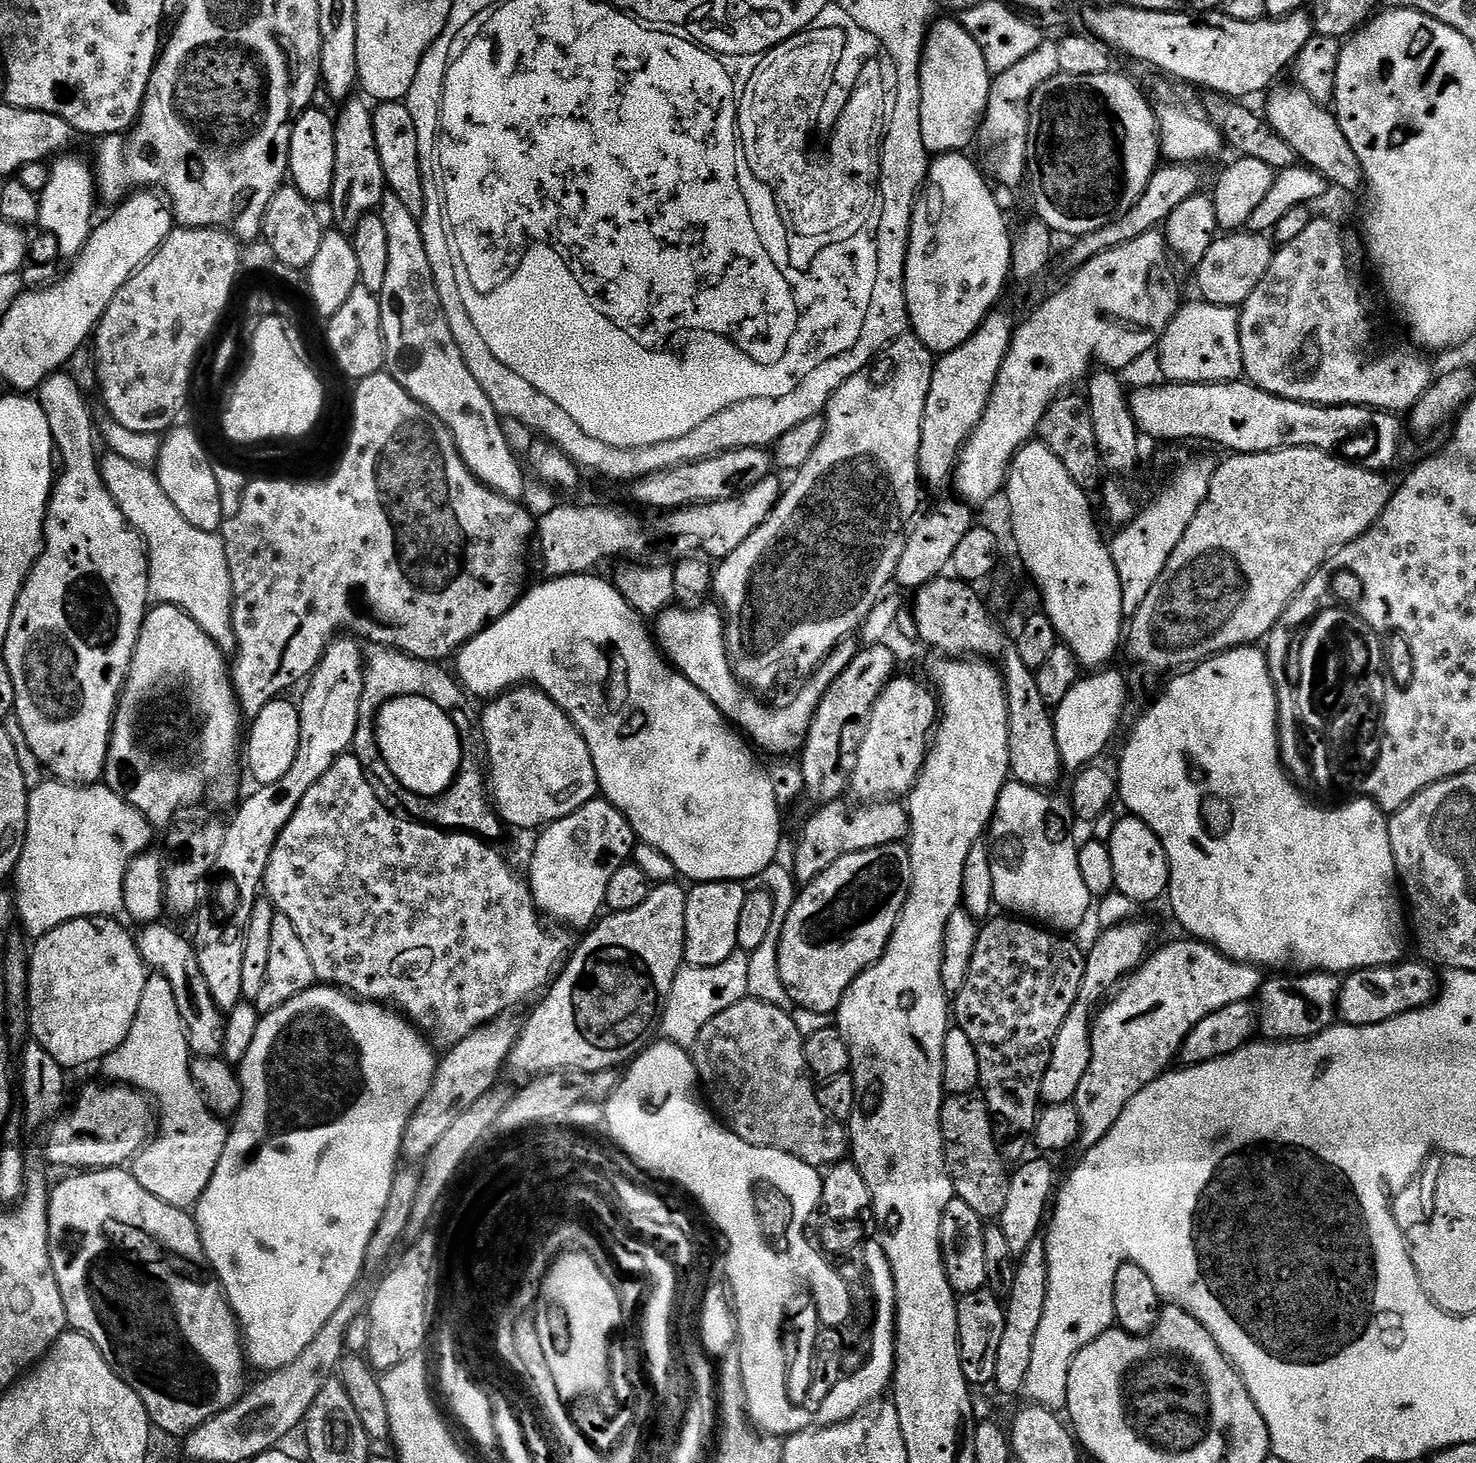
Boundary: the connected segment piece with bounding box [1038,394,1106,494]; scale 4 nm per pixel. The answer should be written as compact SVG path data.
M1068 395L1057 396L1046 410L1040 423L1038 436L1042 443L1058 457L1058 462L1062 462L1062 466L1066 466L1070 478L1074 478L1074 482L1078 482L1078 486L1085 492L1092 494L1095 493L1096 487L1096 491L1101 487L1102 481L1105 479L1103 476L1106 476L1106 469L1104 463L1100 461L1100 451L1094 434L1094 422L1087 399L1083 395Z

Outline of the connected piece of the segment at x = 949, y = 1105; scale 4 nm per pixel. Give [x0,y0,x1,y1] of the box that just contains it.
[940,1095,1010,1221]

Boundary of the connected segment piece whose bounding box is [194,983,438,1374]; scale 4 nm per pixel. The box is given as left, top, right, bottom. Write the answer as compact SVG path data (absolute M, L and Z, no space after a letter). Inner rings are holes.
M317 983L302 994L290 998L290 1002L278 1006L278 1010L263 1013L259 1017L254 1040L244 1060L238 1065L244 1091L242 1106L231 1121L226 1150L222 1150L218 1170L214 1170L210 1186L206 1186L202 1198L196 1204L194 1219L200 1231L202 1246L206 1250L206 1258L216 1279L224 1287L224 1293L240 1323L247 1363L251 1367L253 1364L261 1368L261 1373L277 1372L279 1368L290 1366L290 1362L294 1362L294 1358L298 1358L298 1354L302 1354L302 1350L314 1342L314 1337L318 1330L322 1330L322 1326L326 1326L330 1314L342 1306L342 1298L346 1298L346 1294L353 1292L359 1285L356 1283L360 1280L360 1272L365 1271L366 1246L370 1246L370 1238L386 1210L390 1186L402 1160L400 1147L406 1126L422 1098L426 1098L436 1077L438 1056L432 1053L431 1047L433 1045L424 1033L399 1011L371 1000L359 999L331 984Z

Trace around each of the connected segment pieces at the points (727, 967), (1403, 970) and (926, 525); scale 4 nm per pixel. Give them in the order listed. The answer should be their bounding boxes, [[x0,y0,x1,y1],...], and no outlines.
[[658,950,750,1049],[1339,962,1438,1028],[894,499,974,590]]

